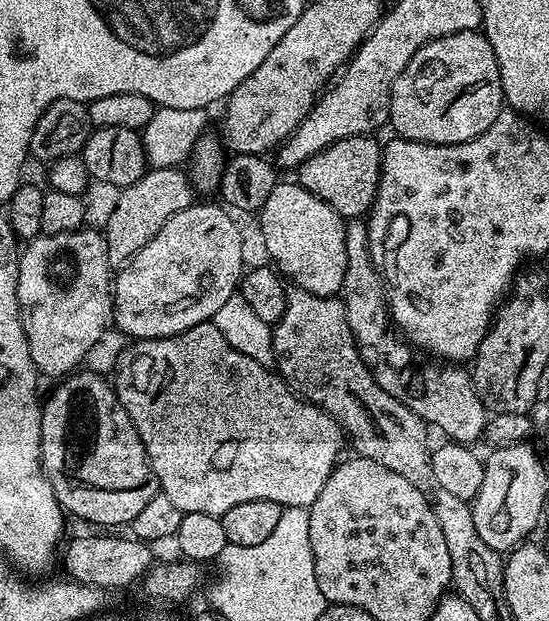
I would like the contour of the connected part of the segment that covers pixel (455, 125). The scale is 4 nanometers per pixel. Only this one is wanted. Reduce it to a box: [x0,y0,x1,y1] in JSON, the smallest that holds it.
[388,29,505,146]

